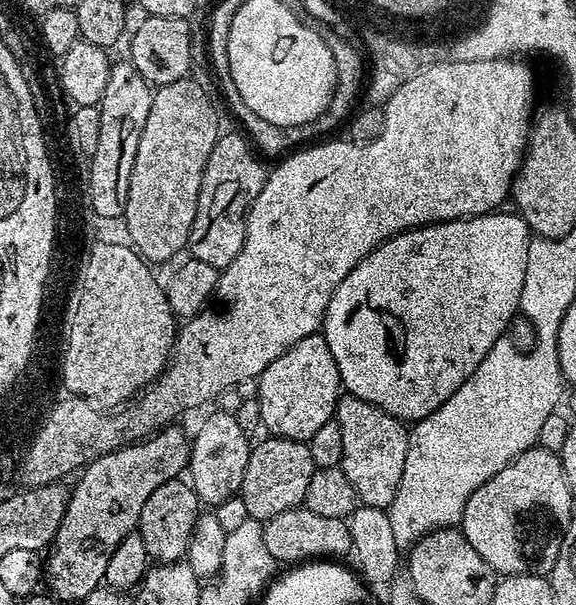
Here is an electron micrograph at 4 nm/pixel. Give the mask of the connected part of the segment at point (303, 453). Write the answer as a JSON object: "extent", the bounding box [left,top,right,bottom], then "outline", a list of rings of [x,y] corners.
{"extent":[240,435,315,523],"outline":[[[273,435],[259,440],[250,450],[248,471],[244,471],[244,483],[240,490],[250,519],[265,523],[284,511],[299,508],[306,500],[308,482],[312,480],[315,468],[307,442]]]}

